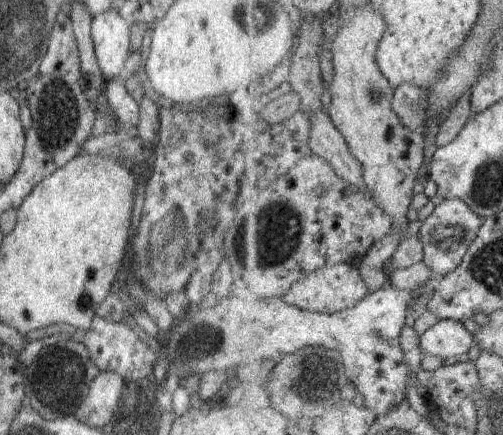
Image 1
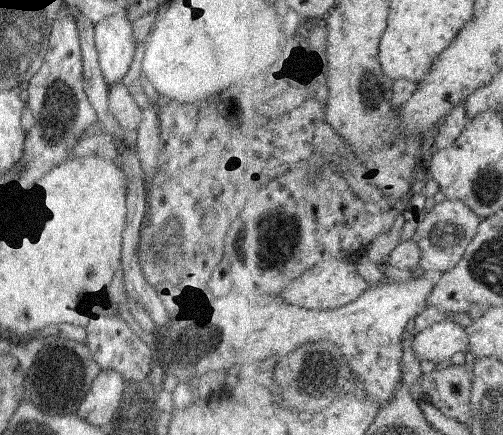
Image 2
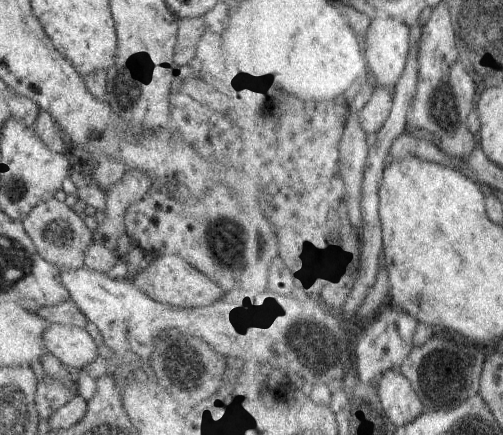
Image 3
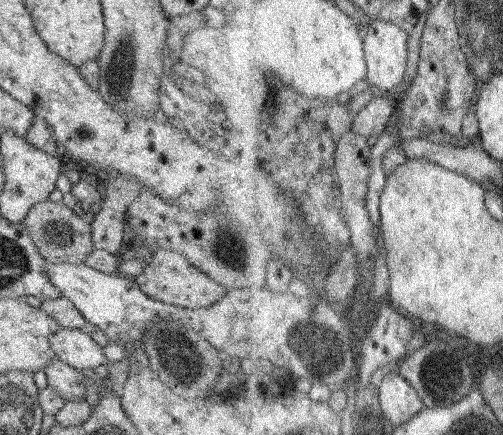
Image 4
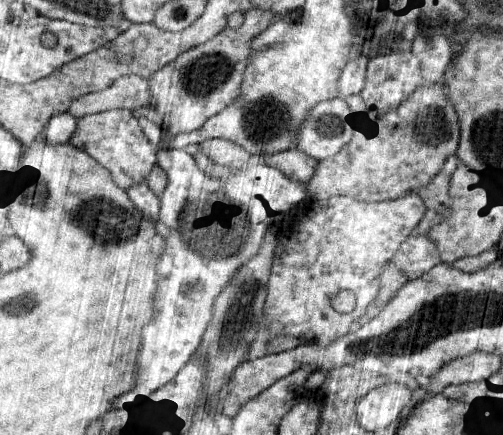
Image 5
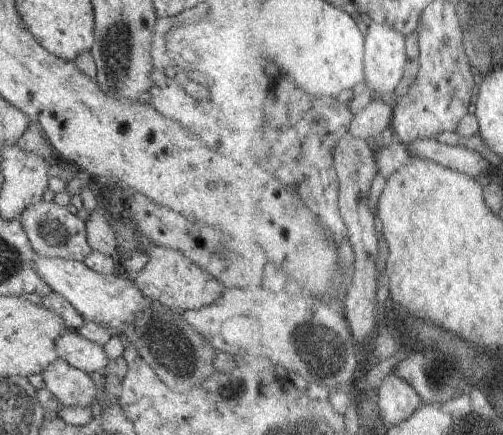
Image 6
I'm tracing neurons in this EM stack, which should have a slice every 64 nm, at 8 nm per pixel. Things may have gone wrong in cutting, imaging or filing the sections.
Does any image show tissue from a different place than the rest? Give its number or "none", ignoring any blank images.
5

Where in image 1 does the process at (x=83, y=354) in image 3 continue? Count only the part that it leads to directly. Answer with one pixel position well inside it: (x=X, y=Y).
(x=447, y=338)

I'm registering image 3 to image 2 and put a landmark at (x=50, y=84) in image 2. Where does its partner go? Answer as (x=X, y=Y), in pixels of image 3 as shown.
(x=452, y=84)

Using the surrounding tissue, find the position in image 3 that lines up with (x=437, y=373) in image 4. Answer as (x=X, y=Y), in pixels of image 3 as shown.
(x=437, y=373)

